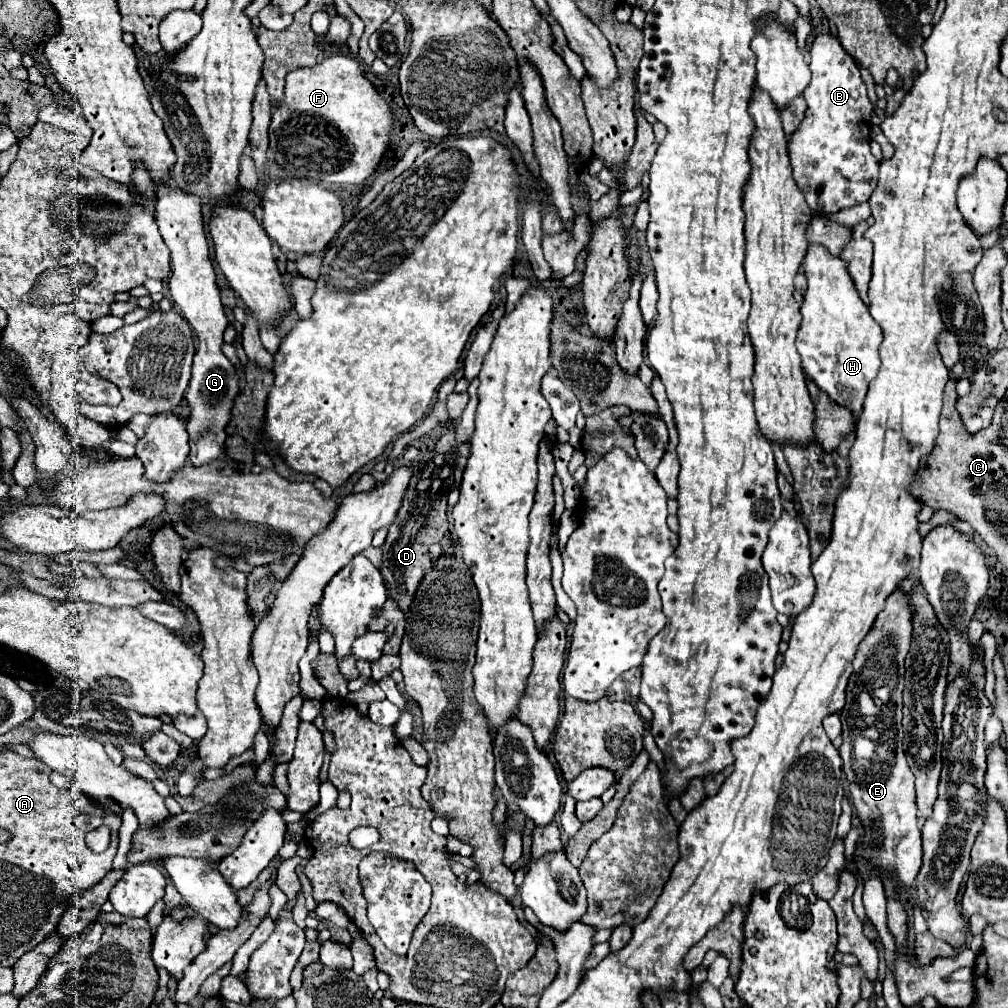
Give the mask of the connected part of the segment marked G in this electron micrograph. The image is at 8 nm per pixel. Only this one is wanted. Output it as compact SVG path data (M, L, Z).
M175 185L171 187L159 187L157 193L157 207L155 207L155 219L161 231L161 237L165 245L171 251L171 277L169 277L169 291L175 301L175 305L181 309L183 317L191 325L195 339L197 339L197 351L193 359L193 373L187 387L187 403L191 407L187 431L189 431L189 445L191 463L205 465L213 459L219 459L225 455L225 425L231 417L233 399L239 393L239 377L237 369L229 363L229 359L223 355L223 331L227 327L227 315L225 307L219 299L219 287L215 283L215 271L209 259L209 247L203 231L203 217L201 217L201 205L199 197L183 193Z

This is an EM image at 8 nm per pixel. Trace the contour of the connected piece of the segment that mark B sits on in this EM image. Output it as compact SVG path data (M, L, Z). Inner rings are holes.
M831 33L817 35L809 51L811 51L809 69L813 73L813 79L803 91L803 97L807 101L807 113L805 113L801 127L789 139L789 157L791 157L793 173L799 173L795 175L795 181L799 189L805 193L807 205L819 213L835 213L843 207L853 207L853 205L869 201L871 193L877 187L879 161L873 157L871 147L869 147L869 127L871 127L869 119L875 107L867 99L865 83L861 79L855 59L841 47L835 35Z

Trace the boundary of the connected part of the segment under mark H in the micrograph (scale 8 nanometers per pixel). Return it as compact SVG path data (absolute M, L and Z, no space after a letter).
M809 245L801 269L807 279L807 293L801 305L803 321L797 333L797 349L803 359L803 369L811 381L831 397L831 401L859 415L867 387L881 365L877 349L883 333L877 321L867 313L867 305L847 273L847 261L831 257L823 245Z

